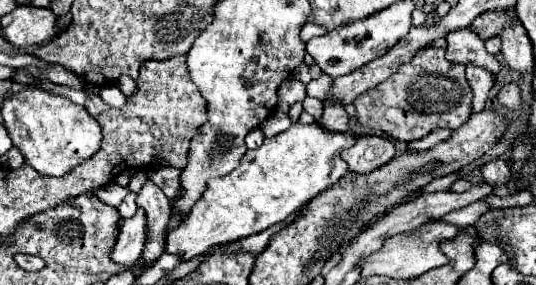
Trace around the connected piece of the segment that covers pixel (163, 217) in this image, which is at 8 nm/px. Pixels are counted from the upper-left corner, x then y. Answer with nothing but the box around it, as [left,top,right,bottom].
[135,181,171,265]

